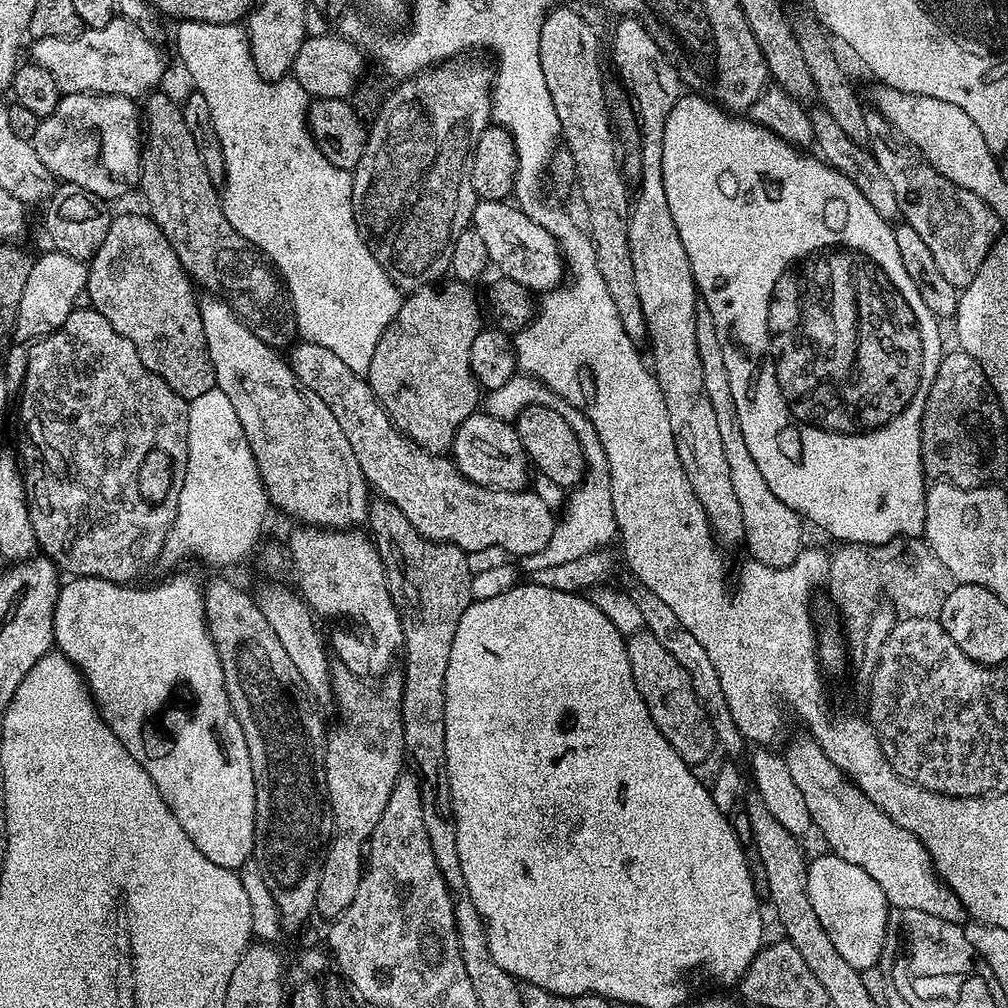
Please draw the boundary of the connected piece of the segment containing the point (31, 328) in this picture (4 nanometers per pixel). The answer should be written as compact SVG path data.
M48 250L45 256L37 255L30 270L30 278L23 289L22 302L19 303L15 328L10 333L13 344L8 348L8 361L2 368L9 389L19 389L24 380L28 365L29 345L56 332L70 318L73 308L77 307L76 295L83 293L87 286L89 265L78 258L70 258L70 254L62 254Z

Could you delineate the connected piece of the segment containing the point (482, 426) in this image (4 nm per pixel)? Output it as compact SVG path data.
M476 411L473 416L466 418L466 422L462 422L462 426L458 426L456 437L452 440L450 456L457 470L467 480L483 488L500 488L504 492L519 492L529 487L530 471L528 472L528 468L530 469L530 461L524 452L515 427L507 420L499 420L494 416L489 416L487 411Z

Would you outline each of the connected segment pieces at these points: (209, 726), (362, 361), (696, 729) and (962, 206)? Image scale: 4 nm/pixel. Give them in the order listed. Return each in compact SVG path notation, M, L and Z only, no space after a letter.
M180 572L173 580L164 580L161 584L150 585L149 588L132 587L136 586L116 584L113 580L103 580L97 576L77 576L69 579L67 583L61 587L60 593L58 594L58 602L54 606L54 634L52 638L55 647L83 674L84 682L88 685L88 691L91 692L100 715L103 716L105 722L110 726L110 730L116 735L118 742L122 742L122 746L126 746L126 750L132 755L134 762L138 762L142 766L142 770L146 770L146 774L150 774L154 786L158 786L158 794L162 794L162 802L166 802L166 806L172 811L174 818L178 818L178 823L182 825L182 830L186 830L186 834L190 834L190 842L194 842L194 846L198 846L198 850L202 850L202 854L206 854L209 864L217 864L223 868L240 870L240 867L242 867L247 860L249 863L249 861L253 859L256 851L256 839L254 838L254 830L256 829L256 787L254 786L254 770L250 766L250 750L246 750L246 738L242 734L242 726L238 726L238 718L234 718L234 710L230 706L230 698L226 694L226 682L222 674L222 662L218 658L218 650L214 646L212 635L208 633L208 623L204 620L204 589L201 581L196 581L188 572Z
M182 20L175 26L177 27L176 52L180 55L189 78L196 83L193 84L195 91L200 92L202 98L206 98L206 103L210 105L210 118L214 118L214 130L218 134L218 142L222 142L222 158L224 159L222 203L230 226L234 226L234 230L238 230L242 238L250 241L257 252L267 257L271 267L282 277L286 285L286 296L290 301L290 312L294 317L295 331L297 333L300 331L304 335L301 337L309 344L326 346L326 350L331 350L335 356L342 358L342 362L346 362L350 370L354 370L357 374L366 374L370 370L370 358L374 358L374 346L378 346L378 338L398 314L402 303L402 293L394 286L394 282L390 282L386 270L382 270L382 266L368 248L368 241L356 225L352 209L352 172L348 168L334 166L334 162L330 162L324 157L322 150L318 150L312 133L308 130L310 97L306 90L302 90L300 83L294 78L269 82L260 75L260 71L252 61L252 45L248 42L247 31L240 24L207 24L197 20Z
M647 630L638 631L627 637L626 643L630 670L634 674L638 694L642 694L654 726L658 726L666 742L674 746L674 750L689 766L700 762L713 750L718 732L713 721L709 719L707 710L695 696L690 674L678 664L669 650L654 638L654 634Z
M866 111L866 130L867 147L894 189L903 223L914 226L922 242L930 246L930 254L934 254L934 262L938 262L938 270L942 270L946 282L962 290L974 282L978 266L982 266L986 254L1001 235L1000 219L978 194L970 194L970 190L938 174L880 112Z

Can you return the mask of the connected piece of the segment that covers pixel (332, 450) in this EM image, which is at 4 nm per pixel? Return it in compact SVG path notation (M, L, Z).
M208 294L199 303L206 346L216 375L215 387L230 398L234 414L238 414L238 422L242 422L269 505L273 509L281 508L304 526L352 530L363 525L368 518L370 485L362 474L362 466L358 466L358 458L354 458L350 442L346 442L346 434L342 434L342 426L338 426L338 418L330 414L330 406L326 406L314 390L302 386L291 363L285 357L283 360L269 341L255 336L226 301Z

